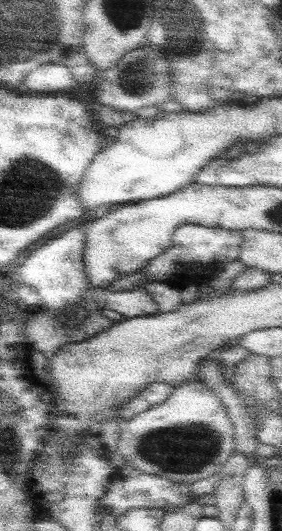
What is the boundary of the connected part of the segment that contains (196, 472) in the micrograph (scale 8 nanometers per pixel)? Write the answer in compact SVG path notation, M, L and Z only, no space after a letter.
M195 377L181 386L176 386L164 403L127 420L121 427L117 450L122 453L125 463L136 466L141 472L192 484L199 479L218 476L228 457L236 450L234 443L234 425L222 399L210 389L210 385Z

